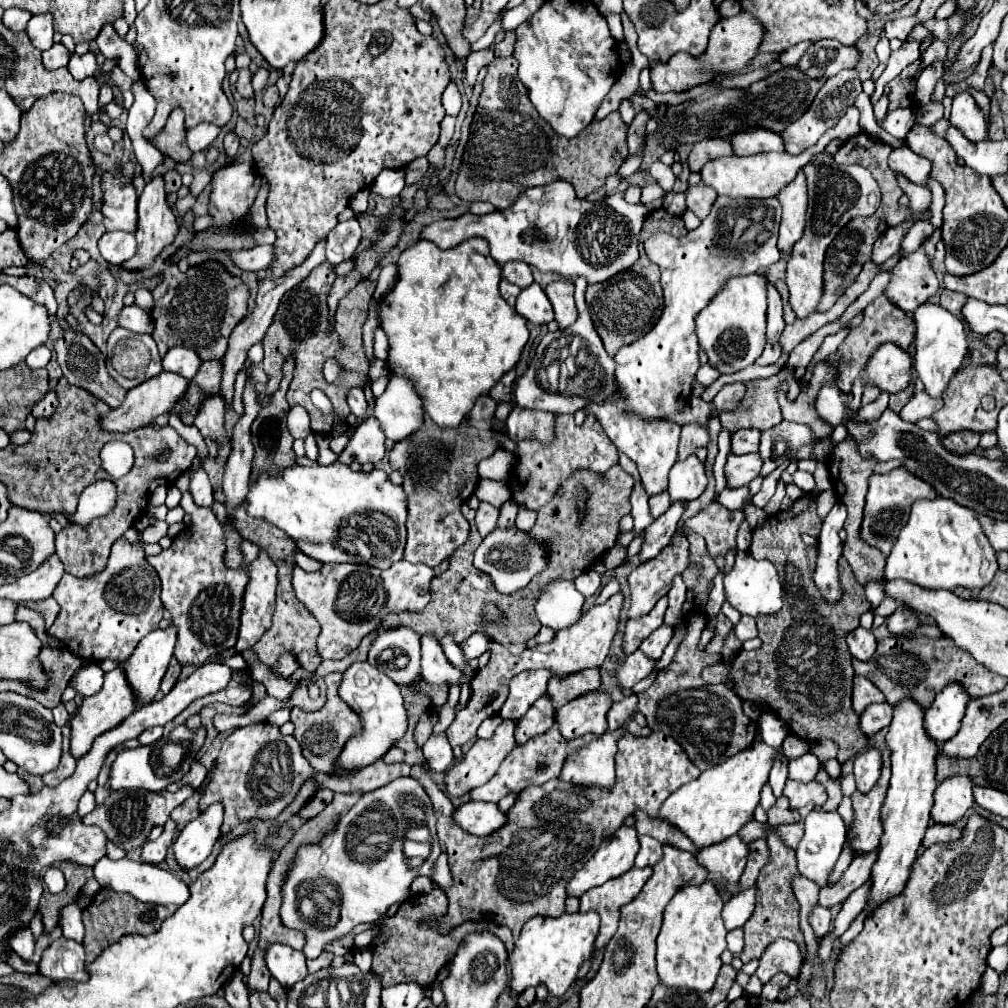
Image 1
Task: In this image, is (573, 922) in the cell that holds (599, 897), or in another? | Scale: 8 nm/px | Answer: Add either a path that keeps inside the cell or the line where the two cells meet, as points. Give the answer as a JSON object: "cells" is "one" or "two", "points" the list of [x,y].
{"cells":"two","points":[[580,910],[582,912],[592,910],[599,912],[600,929],[599,936],[596,938],[595,943],[597,951]]}

